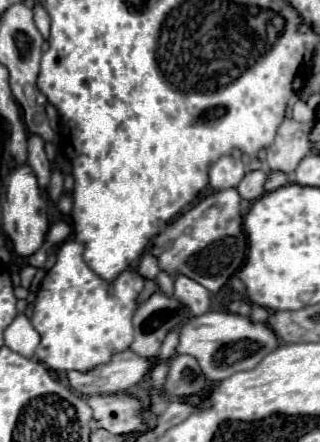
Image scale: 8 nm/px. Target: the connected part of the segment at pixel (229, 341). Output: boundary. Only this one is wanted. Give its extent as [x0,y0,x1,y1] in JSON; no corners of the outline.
[176,312,278,382]

